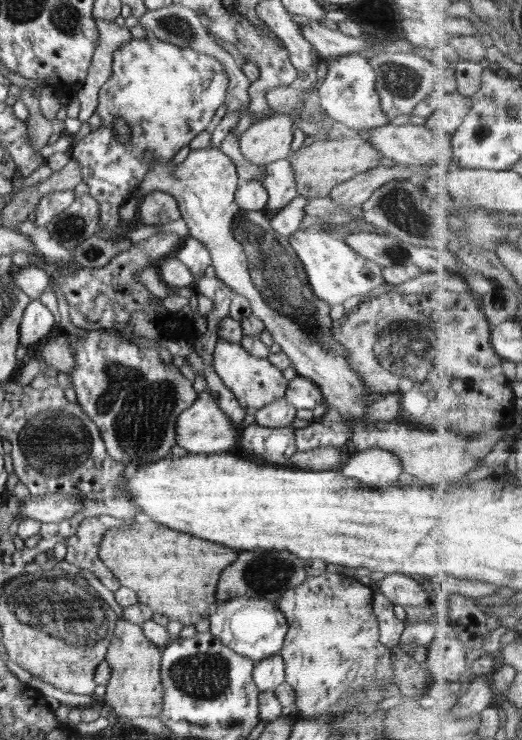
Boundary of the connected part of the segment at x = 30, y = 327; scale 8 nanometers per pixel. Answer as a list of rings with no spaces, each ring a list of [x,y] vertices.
[[[39,299],[31,300],[24,309],[20,323],[19,344],[26,350],[36,348],[42,338],[51,334],[52,326],[54,326],[52,312]]]

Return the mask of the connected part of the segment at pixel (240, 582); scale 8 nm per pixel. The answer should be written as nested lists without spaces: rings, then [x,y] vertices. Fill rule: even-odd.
[[[252,549],[241,551],[238,558],[228,565],[226,570],[222,570],[220,582],[216,586],[217,604],[226,602],[230,598],[278,598],[284,592],[294,592],[296,586],[307,578],[306,561],[285,550],[274,549]],[[276,594],[276,596],[274,596]]]

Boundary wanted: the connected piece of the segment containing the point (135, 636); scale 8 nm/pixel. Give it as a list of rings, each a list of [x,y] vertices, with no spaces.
[[[116,620],[114,638],[110,640],[104,659],[111,667],[110,680],[104,695],[108,706],[112,706],[114,712],[126,720],[158,718],[162,712],[162,698],[164,698],[160,677],[162,648],[144,636],[142,626],[128,620]]]

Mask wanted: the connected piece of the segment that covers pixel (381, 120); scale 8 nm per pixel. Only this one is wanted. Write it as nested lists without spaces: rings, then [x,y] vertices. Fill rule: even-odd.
[[[350,54],[335,59],[329,59],[327,74],[320,82],[318,96],[320,106],[330,118],[338,121],[346,132],[363,135],[368,129],[390,123],[390,118],[380,108],[379,94],[376,90],[376,76],[369,64],[369,59],[358,54]]]

